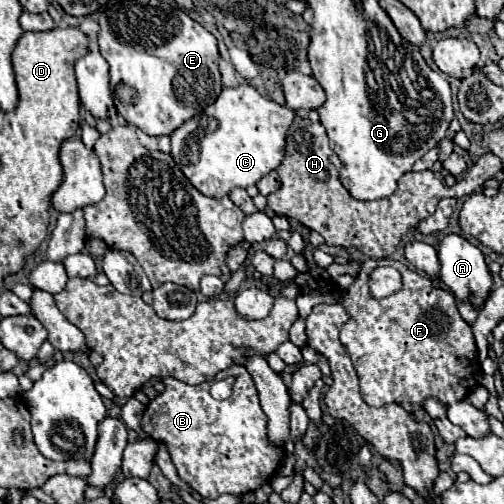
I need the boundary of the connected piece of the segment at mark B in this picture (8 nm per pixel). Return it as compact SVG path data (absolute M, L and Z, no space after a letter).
M230 366L222 370L216 380L224 376L234 376L236 384L232 388L232 396L226 400L214 400L210 396L210 382L190 386L176 378L164 380L164 392L158 394L144 410L142 416L142 430L156 442L164 442L170 450L172 462L176 464L178 476L190 484L200 496L204 498L218 498L220 494L248 494L258 490L260 486L268 484L274 474L278 472L284 450L280 446L272 446L268 440L268 418L258 402L258 392L254 382L244 366Z

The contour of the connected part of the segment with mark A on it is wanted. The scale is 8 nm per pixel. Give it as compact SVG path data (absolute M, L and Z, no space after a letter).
M446 234L438 246L438 260L440 260L440 280L454 292L454 296L458 300L474 296L474 304L476 308L482 306L484 298L488 296L488 292L492 290L492 276L488 272L488 266L484 262L484 254L472 246L466 238L462 238L460 234Z

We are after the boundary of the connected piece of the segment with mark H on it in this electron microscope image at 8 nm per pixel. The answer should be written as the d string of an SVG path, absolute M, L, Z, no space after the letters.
M296 114L288 136L286 136L286 156L276 168L282 186L268 196L268 208L290 220L304 224L324 236L328 246L354 246L368 258L388 258L402 236L416 228L422 220L434 214L438 202L446 198L446 186L430 172L406 172L392 196L368 202L368 212L364 202L354 202L348 190L340 184L340 158L328 146L326 130L320 122L310 122Z

